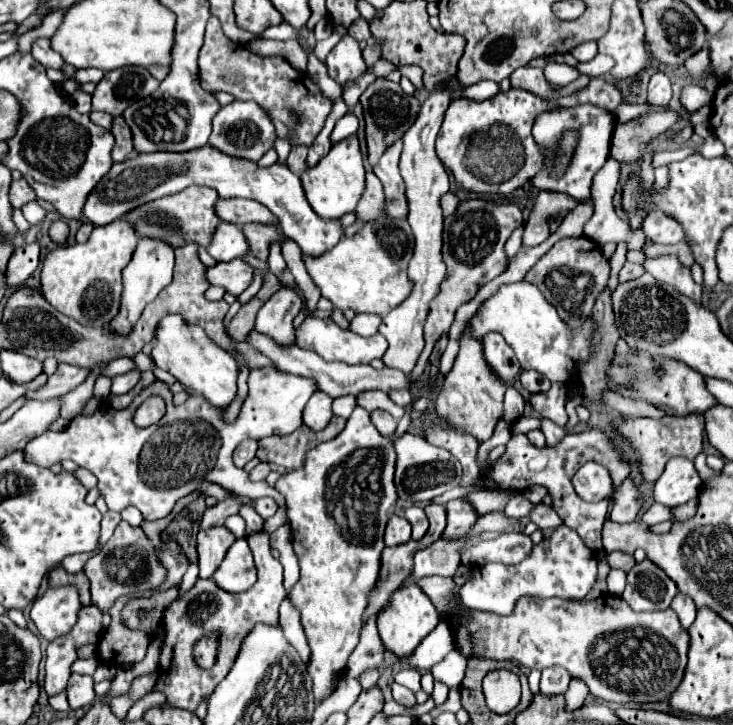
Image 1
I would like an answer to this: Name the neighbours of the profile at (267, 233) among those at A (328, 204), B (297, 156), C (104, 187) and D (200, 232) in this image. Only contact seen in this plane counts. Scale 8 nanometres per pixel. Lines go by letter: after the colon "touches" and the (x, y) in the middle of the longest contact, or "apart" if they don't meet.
A: apart
B: apart
C: touches (283, 232)
D: apart

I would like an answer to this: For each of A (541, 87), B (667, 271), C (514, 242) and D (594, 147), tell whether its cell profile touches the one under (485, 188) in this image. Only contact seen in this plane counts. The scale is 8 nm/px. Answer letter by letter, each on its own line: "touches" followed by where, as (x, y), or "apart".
A: touches (529, 91)
B: apart
C: apart
D: touches (532, 129)

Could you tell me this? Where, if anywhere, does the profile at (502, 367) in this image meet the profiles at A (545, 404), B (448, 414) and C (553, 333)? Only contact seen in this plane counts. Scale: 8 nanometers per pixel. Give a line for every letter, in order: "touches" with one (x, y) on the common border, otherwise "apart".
A: apart
B: touches (488, 365)
C: touches (507, 345)

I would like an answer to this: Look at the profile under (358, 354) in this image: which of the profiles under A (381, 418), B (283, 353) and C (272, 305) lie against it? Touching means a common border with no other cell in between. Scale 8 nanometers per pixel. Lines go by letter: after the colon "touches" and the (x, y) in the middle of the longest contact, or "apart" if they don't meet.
A: apart
B: touches (330, 361)
C: touches (294, 336)

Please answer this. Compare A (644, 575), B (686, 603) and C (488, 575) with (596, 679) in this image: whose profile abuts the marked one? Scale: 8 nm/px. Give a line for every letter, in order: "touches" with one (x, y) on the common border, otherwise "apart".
A: touches (643, 610)
B: touches (678, 618)
C: touches (518, 601)

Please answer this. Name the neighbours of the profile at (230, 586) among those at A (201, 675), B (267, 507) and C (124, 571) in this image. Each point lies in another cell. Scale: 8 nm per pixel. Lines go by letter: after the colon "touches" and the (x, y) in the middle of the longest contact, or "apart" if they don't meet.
A: touches (256, 573)
B: apart
C: apart

